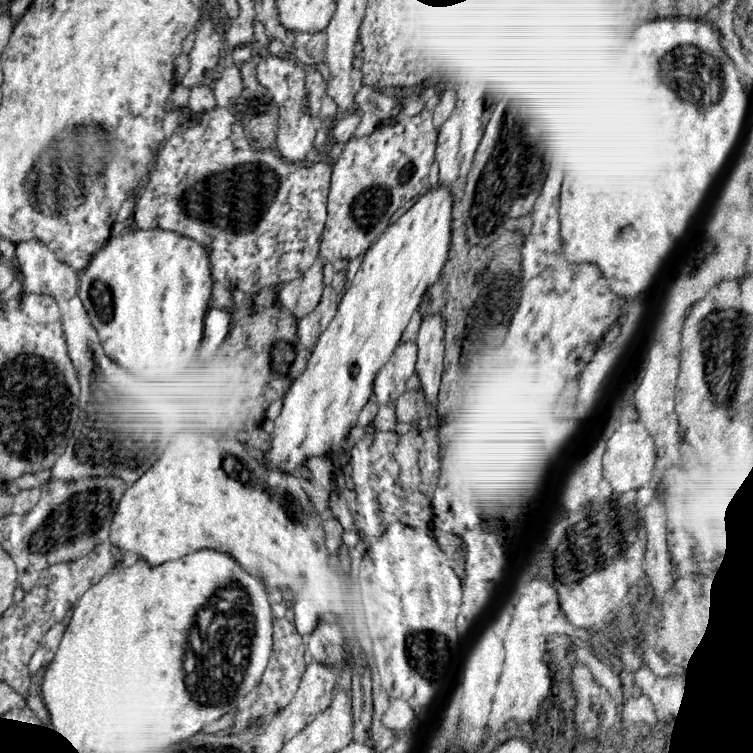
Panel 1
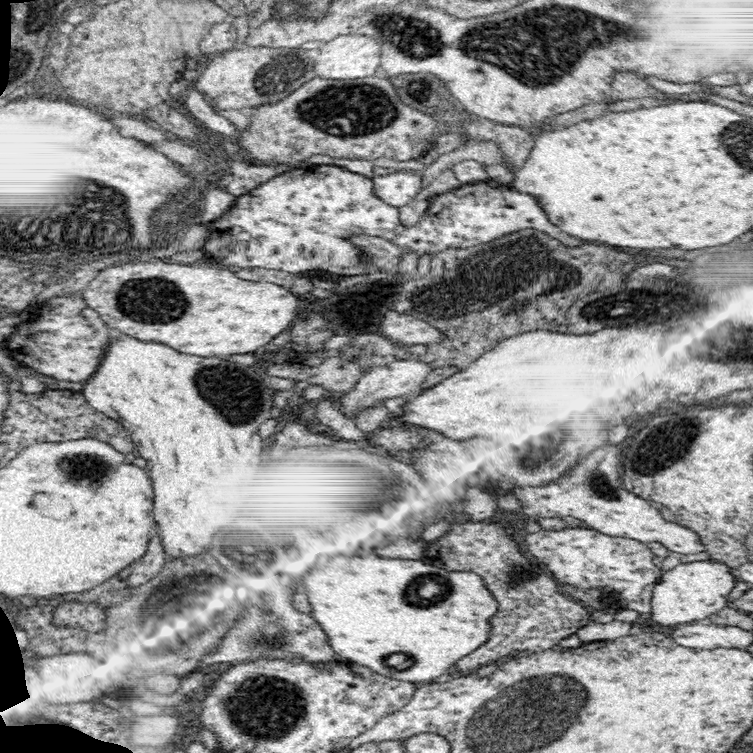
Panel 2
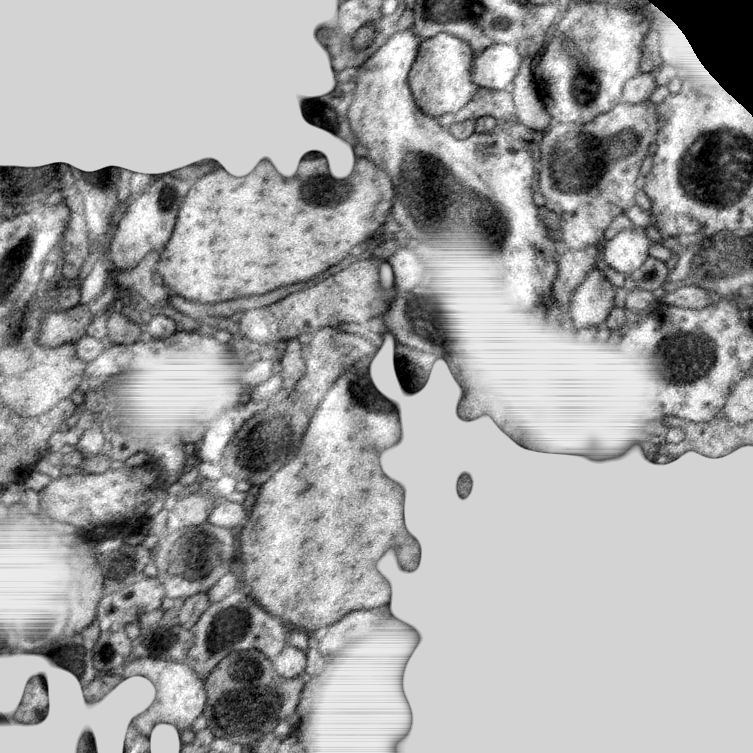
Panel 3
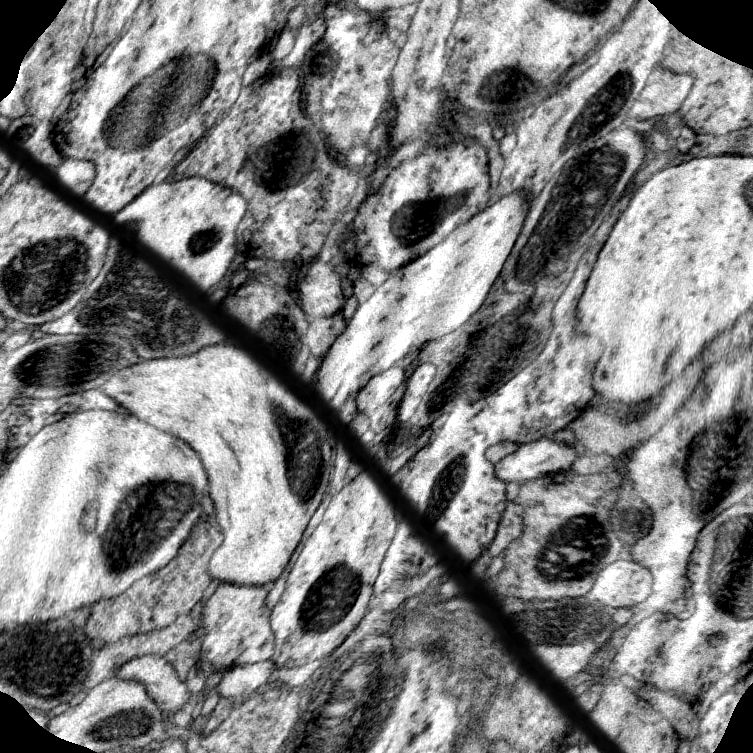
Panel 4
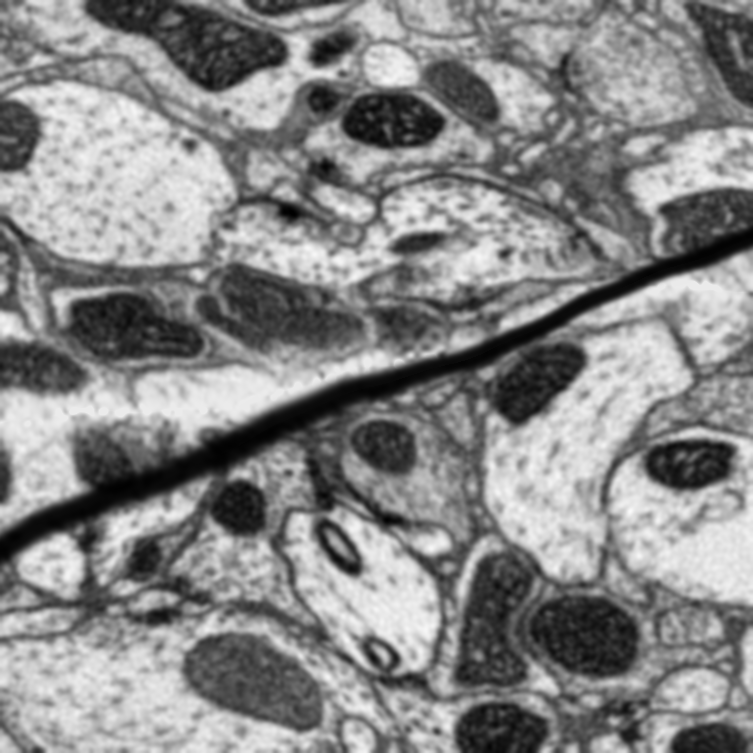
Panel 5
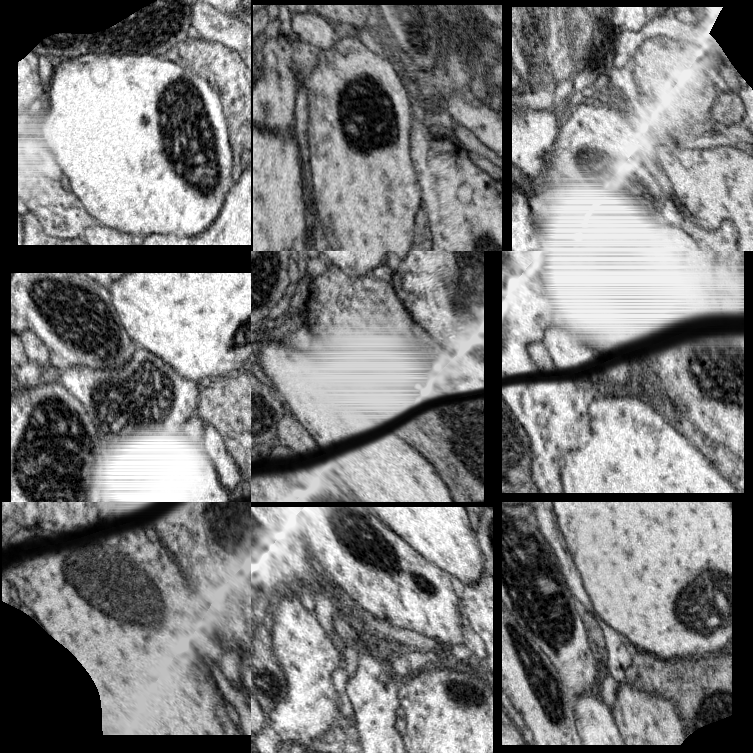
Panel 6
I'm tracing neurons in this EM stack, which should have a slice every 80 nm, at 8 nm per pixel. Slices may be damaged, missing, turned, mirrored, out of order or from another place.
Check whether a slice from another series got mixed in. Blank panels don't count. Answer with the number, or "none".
3

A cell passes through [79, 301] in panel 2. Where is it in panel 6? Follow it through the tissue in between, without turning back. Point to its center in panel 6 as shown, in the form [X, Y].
[284, 65]

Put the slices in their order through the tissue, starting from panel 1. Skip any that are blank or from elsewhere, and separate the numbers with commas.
1, 6, 4, 5, 2

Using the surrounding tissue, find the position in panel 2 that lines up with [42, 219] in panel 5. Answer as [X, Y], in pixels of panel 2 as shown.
[735, 214]

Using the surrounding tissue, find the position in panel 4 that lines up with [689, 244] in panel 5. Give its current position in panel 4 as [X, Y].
[363, 663]

